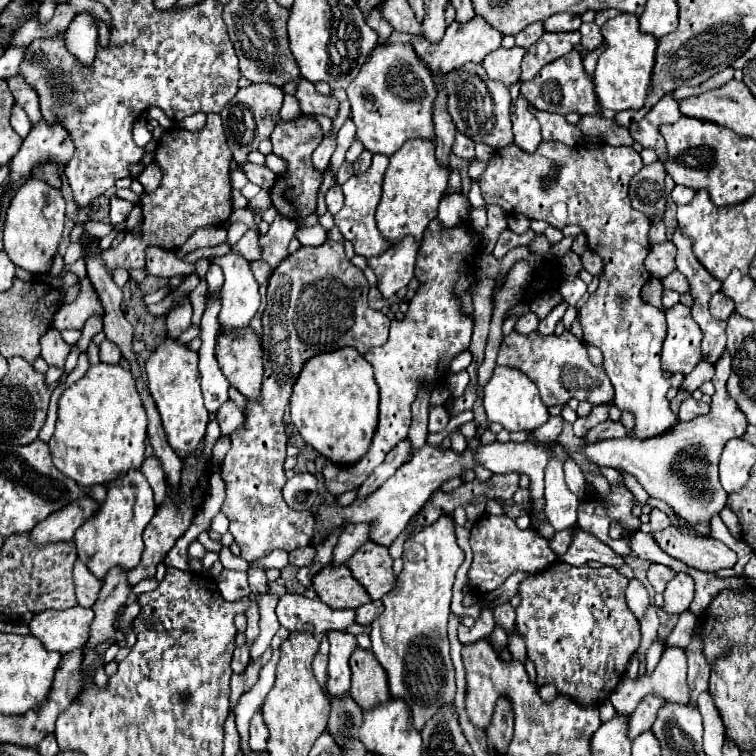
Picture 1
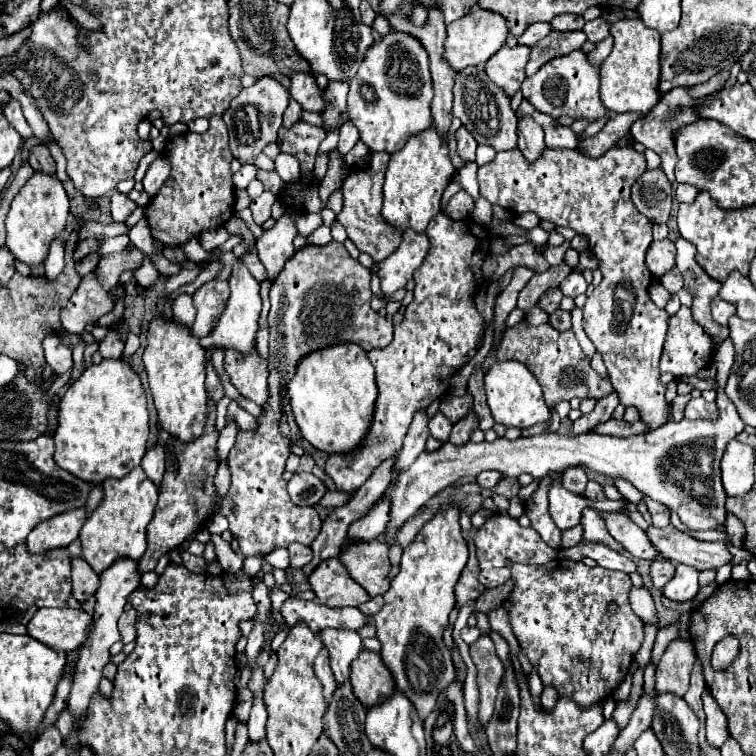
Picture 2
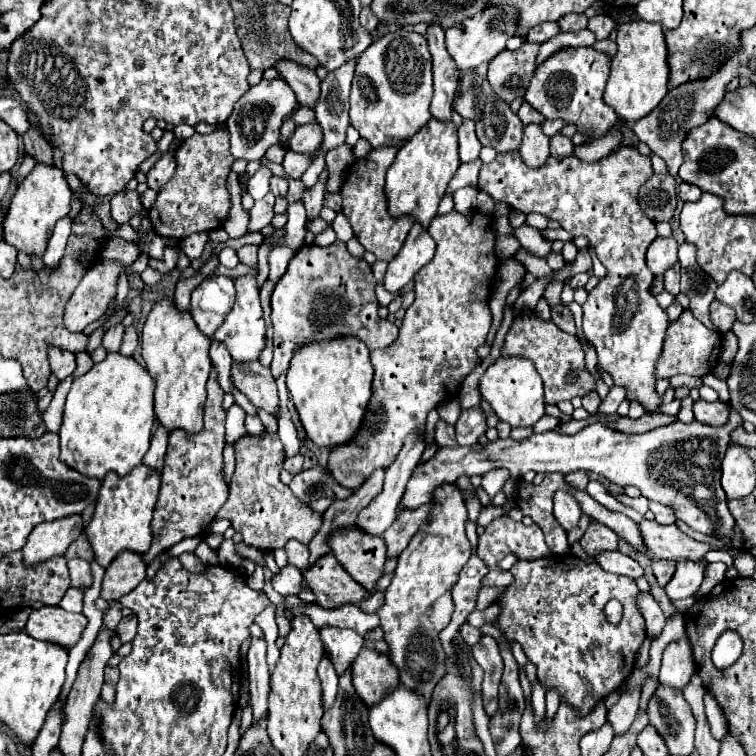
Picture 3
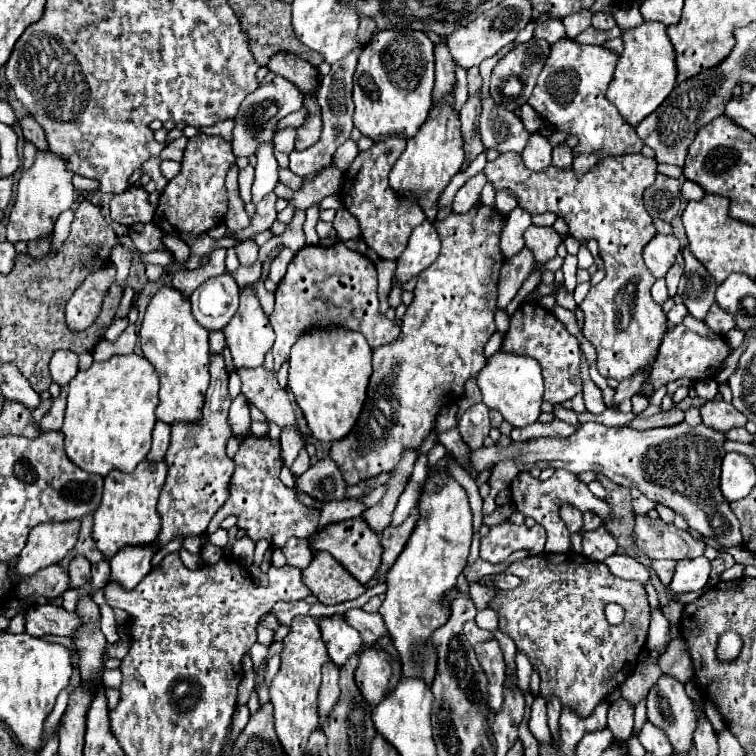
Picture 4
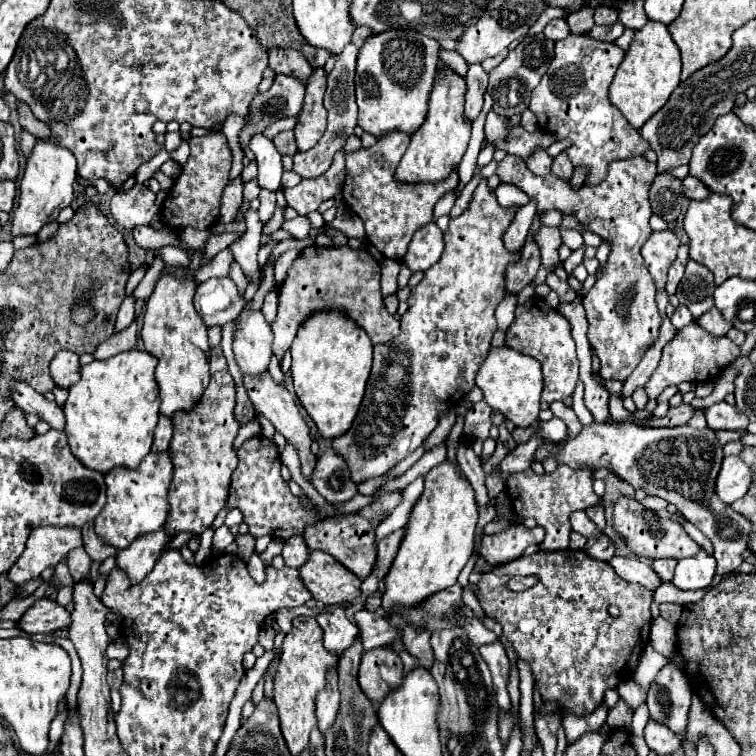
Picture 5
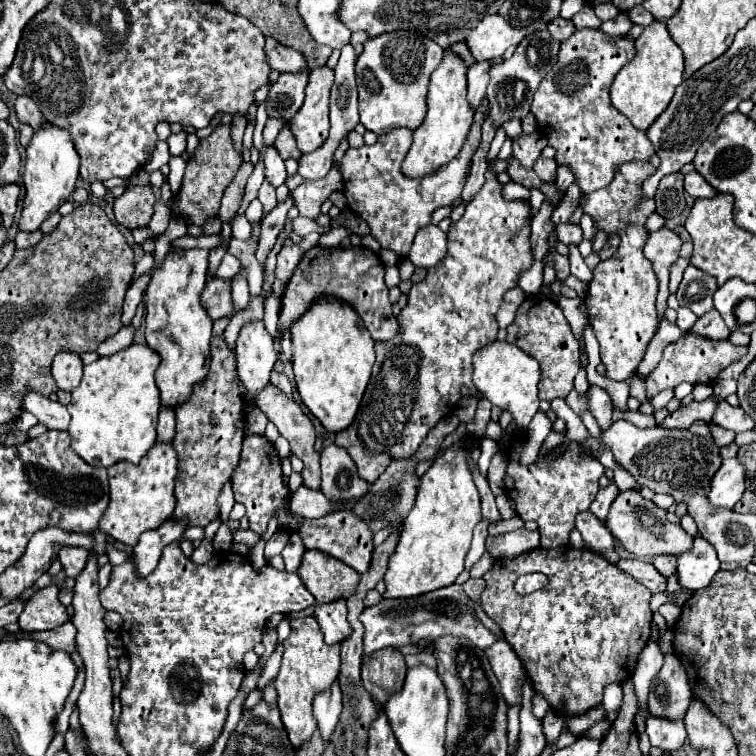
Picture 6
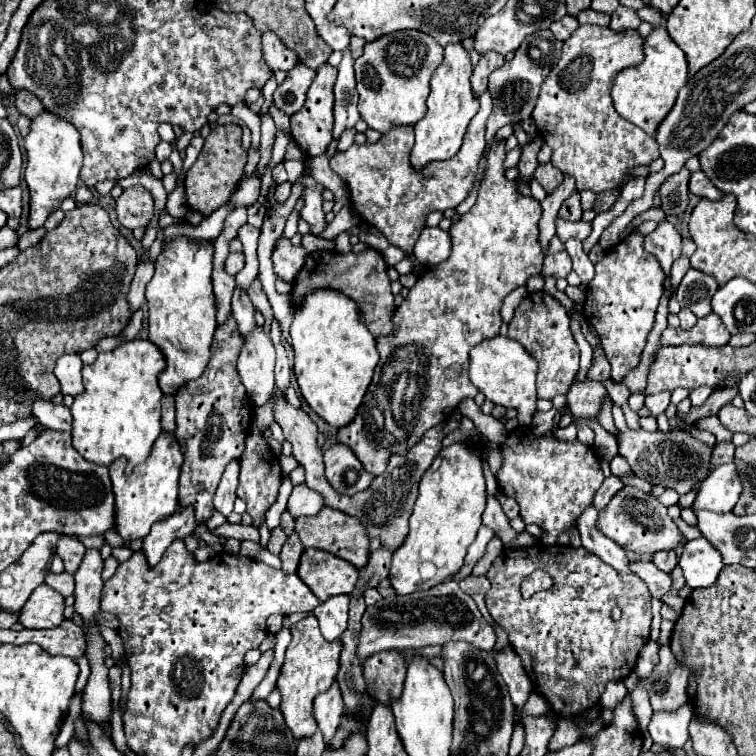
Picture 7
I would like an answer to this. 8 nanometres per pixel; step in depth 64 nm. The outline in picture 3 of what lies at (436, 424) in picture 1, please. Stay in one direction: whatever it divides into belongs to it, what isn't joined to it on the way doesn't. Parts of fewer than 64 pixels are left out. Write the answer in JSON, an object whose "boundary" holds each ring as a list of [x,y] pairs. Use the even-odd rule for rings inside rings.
{"boundary":[[[440,420],[436,426],[436,442],[438,442],[438,446],[458,446],[454,426]]]}

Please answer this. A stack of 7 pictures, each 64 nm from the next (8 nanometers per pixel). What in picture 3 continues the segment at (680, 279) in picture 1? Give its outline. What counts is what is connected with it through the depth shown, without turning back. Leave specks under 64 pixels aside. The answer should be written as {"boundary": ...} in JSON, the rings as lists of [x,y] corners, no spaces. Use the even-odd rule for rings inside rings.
{"boundary":[[[680,264],[672,266],[672,268],[664,274],[666,290],[668,290],[672,296],[678,296],[678,282],[680,282]]]}

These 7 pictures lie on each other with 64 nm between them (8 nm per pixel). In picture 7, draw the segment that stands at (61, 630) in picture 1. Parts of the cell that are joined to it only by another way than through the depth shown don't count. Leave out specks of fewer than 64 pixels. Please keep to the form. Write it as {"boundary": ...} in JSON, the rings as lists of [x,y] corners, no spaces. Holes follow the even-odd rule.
{"boundary":[[[40,584],[20,612],[20,624],[24,628],[56,628],[62,620],[64,598],[48,584]]]}

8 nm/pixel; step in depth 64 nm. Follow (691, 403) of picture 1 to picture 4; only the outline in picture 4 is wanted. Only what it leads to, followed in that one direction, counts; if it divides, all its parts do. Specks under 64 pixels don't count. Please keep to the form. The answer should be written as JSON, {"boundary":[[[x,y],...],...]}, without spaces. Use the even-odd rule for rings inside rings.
{"boundary":[[[724,400],[706,402],[700,408],[700,414],[702,414],[702,422],[710,428],[716,428],[718,432],[728,432],[736,426],[746,424],[746,416],[740,414],[732,404],[726,404]]]}

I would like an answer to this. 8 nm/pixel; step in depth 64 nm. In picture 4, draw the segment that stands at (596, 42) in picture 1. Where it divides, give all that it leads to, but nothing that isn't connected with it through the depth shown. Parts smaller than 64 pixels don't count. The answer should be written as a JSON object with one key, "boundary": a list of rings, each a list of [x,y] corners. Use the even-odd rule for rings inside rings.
{"boundary":[[[596,12],[592,16],[592,26],[594,28],[600,28],[600,30],[608,30],[608,28],[614,28],[616,26],[616,20],[612,14],[606,14],[606,12]]]}

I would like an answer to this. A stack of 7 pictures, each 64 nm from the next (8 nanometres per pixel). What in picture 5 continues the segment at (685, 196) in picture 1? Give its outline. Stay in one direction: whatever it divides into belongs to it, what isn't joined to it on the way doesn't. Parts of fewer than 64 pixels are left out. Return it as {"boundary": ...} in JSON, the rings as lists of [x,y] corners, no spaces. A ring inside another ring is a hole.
{"boundary":[[[686,176],[682,180],[682,186],[684,186],[684,194],[692,200],[704,200],[710,196],[710,190],[698,180],[698,178],[692,178],[692,176]]]}

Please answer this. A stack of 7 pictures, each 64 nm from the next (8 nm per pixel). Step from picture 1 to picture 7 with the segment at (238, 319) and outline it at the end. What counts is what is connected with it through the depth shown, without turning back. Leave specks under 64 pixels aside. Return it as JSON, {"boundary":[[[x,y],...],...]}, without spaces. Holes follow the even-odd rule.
{"boundary":[[[262,328],[244,338],[244,348],[238,358],[238,372],[254,406],[262,406],[272,398],[274,384],[274,346]]]}

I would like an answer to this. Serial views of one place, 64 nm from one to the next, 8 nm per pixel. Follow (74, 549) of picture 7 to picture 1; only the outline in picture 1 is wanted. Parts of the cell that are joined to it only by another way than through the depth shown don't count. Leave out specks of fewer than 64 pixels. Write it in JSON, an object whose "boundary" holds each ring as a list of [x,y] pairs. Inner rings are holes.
{"boundary":[[[76,560],[76,564],[74,564],[74,584],[76,584],[78,604],[84,606],[84,608],[90,608],[96,602],[96,596],[102,588],[102,580],[92,576],[92,572],[86,568],[86,564]]]}

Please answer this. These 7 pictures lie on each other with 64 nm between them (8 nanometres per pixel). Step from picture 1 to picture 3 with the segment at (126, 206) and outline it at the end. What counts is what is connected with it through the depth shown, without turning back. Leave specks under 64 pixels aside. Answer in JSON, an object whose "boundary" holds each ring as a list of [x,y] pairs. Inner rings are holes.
{"boundary":[[[126,190],[126,192],[112,196],[112,218],[118,224],[128,222],[132,216],[140,214],[142,210],[144,210],[144,206],[142,206],[138,190]]]}

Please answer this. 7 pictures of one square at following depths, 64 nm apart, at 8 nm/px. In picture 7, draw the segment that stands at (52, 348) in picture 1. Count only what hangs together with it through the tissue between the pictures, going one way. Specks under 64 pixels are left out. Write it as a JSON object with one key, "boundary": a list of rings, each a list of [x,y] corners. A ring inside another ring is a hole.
{"boundary":[[[78,354],[60,356],[60,360],[56,362],[56,368],[54,368],[54,374],[60,380],[62,394],[78,396],[84,392],[84,382],[82,382],[80,370],[82,370],[82,360]]]}

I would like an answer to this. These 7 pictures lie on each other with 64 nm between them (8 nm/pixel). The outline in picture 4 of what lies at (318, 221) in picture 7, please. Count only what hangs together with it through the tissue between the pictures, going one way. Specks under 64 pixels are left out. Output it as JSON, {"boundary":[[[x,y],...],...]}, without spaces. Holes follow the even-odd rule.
{"boundary":[[[332,164],[324,168],[320,174],[316,174],[316,178],[304,182],[300,190],[290,190],[288,186],[278,184],[274,192],[276,196],[288,200],[288,204],[292,204],[296,210],[308,210],[320,204],[326,196],[338,194],[342,190],[342,176],[344,172]]]}

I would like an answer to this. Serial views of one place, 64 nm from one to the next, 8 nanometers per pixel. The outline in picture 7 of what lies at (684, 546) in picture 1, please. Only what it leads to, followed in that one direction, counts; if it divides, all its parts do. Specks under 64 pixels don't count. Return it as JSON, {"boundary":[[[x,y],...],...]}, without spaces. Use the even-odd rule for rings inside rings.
{"boundary":[[[624,486],[620,492],[614,494],[614,498],[608,502],[608,506],[598,514],[596,526],[602,534],[606,534],[610,540],[614,540],[624,550],[632,550],[638,554],[654,554],[658,550],[674,550],[678,542],[684,538],[678,526],[668,518],[666,506],[662,506],[654,496],[648,496],[646,492]]]}

